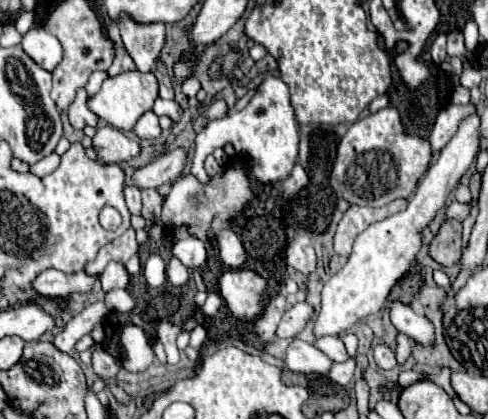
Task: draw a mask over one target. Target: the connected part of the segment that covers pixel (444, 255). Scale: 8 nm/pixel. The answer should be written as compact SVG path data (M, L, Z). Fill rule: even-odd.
M446 219L436 233L436 237L430 241L430 257L444 265L456 265L462 257L462 223L456 219Z

